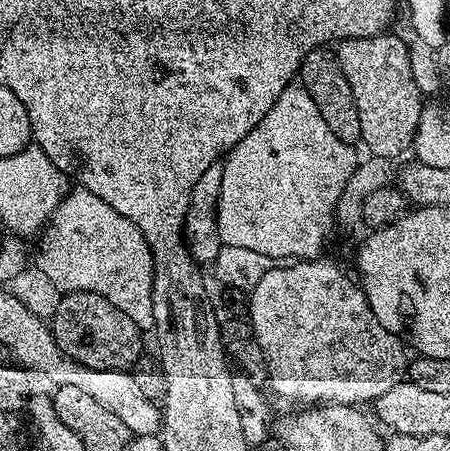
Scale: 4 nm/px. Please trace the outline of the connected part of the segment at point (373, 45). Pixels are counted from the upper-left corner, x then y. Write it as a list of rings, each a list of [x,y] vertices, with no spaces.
[[[396,33],[344,39],[337,44],[336,54],[344,77],[348,77],[348,85],[352,85],[352,97],[356,97],[356,113],[360,113],[361,146],[366,146],[370,155],[384,157],[387,161],[394,161],[397,155],[402,155],[405,151],[407,154],[414,145],[414,134],[424,106],[424,96],[416,85],[416,77],[412,77],[412,61],[408,57],[404,41],[400,41]]]

